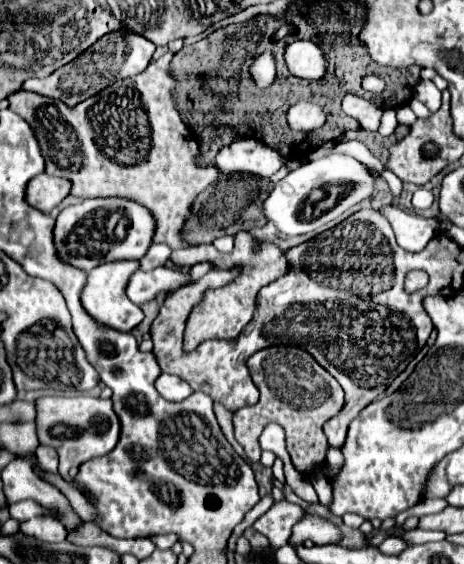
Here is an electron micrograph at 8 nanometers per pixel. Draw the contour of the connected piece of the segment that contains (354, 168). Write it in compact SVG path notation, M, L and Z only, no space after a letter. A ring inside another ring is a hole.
M331 152L319 160L313 160L313 162L307 162L303 166L299 166L297 170L289 172L287 178L283 178L281 182L275 184L273 192L269 194L269 198L265 200L265 216L269 222L273 222L281 232L285 234L291 234L291 236L297 236L297 234L305 234L305 232L311 232L311 230L317 230L319 226L335 220L339 214L343 214L345 210L349 210L351 206L367 200L373 196L375 192L375 182L377 178L369 172L369 168L365 164L361 164L359 160L355 160L353 156L347 156L347 154L337 154L337 152ZM341 184L351 184L349 192L345 192L339 202L335 204L333 210L325 212L323 216L319 216L317 220L301 220L301 212L303 212L303 206L305 206L305 200L309 198L309 194L315 190L315 188L329 188L329 186L341 186Z

